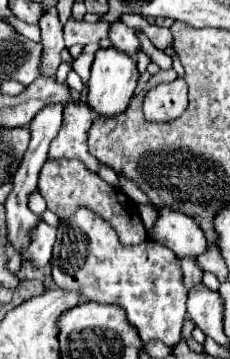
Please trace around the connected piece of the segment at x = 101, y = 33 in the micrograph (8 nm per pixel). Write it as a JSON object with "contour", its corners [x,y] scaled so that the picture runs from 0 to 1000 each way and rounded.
{"contour":[[[317,47],[291,53],[274,103],[283,103],[283,131],[300,136],[326,120],[378,125],[378,120],[430,120],[430,109],[465,103],[474,64],[370,64],[370,58],[326,58]]]}

